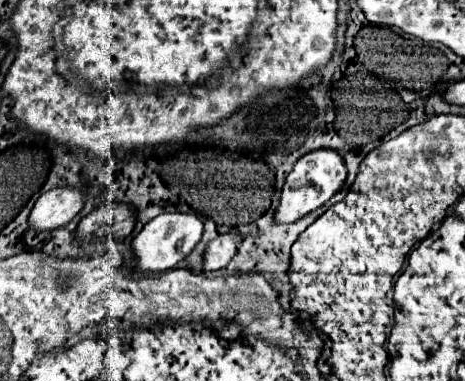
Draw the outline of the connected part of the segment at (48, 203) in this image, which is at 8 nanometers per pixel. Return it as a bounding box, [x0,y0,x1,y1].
[31,188,83,232]

